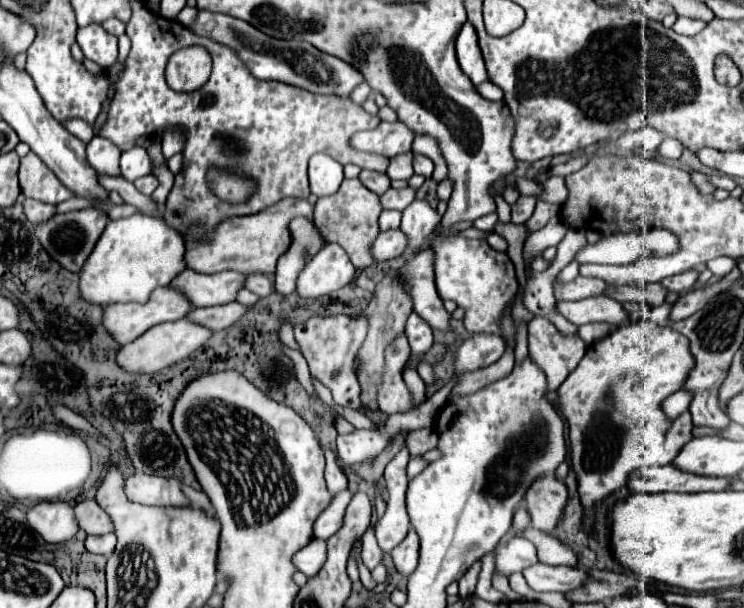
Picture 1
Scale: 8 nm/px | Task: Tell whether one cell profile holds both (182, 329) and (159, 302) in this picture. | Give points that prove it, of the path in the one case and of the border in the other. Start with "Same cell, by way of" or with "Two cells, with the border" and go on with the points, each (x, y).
Two cells, with the border (121, 346), (139, 339), (140, 335), (147, 333), (152, 327), (160, 323), (185, 318)

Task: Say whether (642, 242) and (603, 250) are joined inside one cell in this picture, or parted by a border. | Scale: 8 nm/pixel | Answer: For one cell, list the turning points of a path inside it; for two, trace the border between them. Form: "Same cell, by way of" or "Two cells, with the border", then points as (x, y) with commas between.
Same cell, by way of (620, 250)

